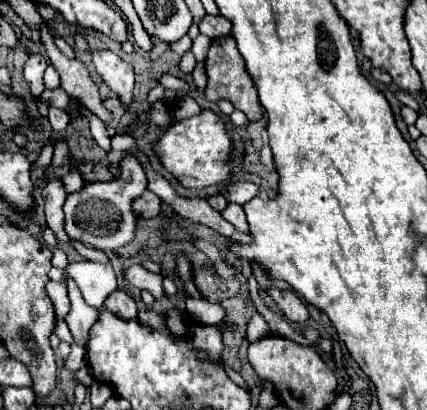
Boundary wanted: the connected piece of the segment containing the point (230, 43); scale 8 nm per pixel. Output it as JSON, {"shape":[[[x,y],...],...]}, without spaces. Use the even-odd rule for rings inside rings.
{"shape":[[[231,36],[215,38],[211,42],[211,48],[209,48],[209,54],[207,54],[207,60],[205,60],[205,70],[207,70],[207,76],[209,76],[209,84],[207,84],[207,90],[205,90],[207,100],[211,100],[211,102],[229,100],[237,110],[241,110],[249,118],[249,122],[261,120],[263,112],[261,112],[257,88],[255,88],[251,76],[247,74],[243,58],[241,58],[241,54],[235,46],[235,40]]]}

